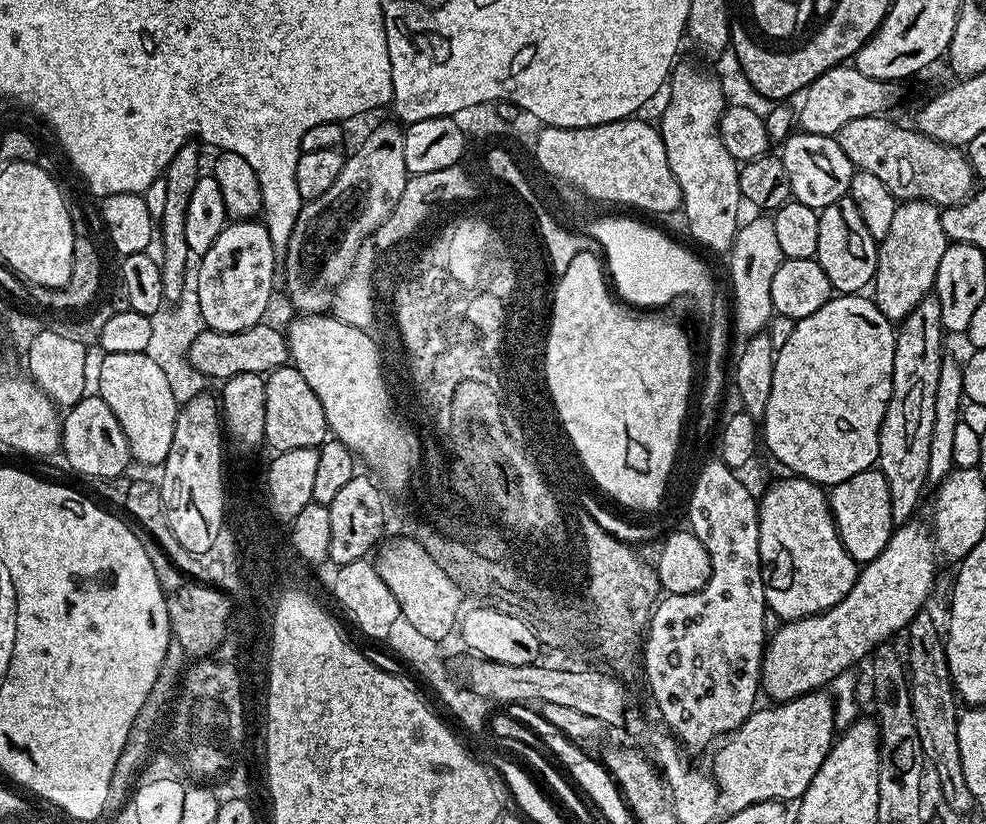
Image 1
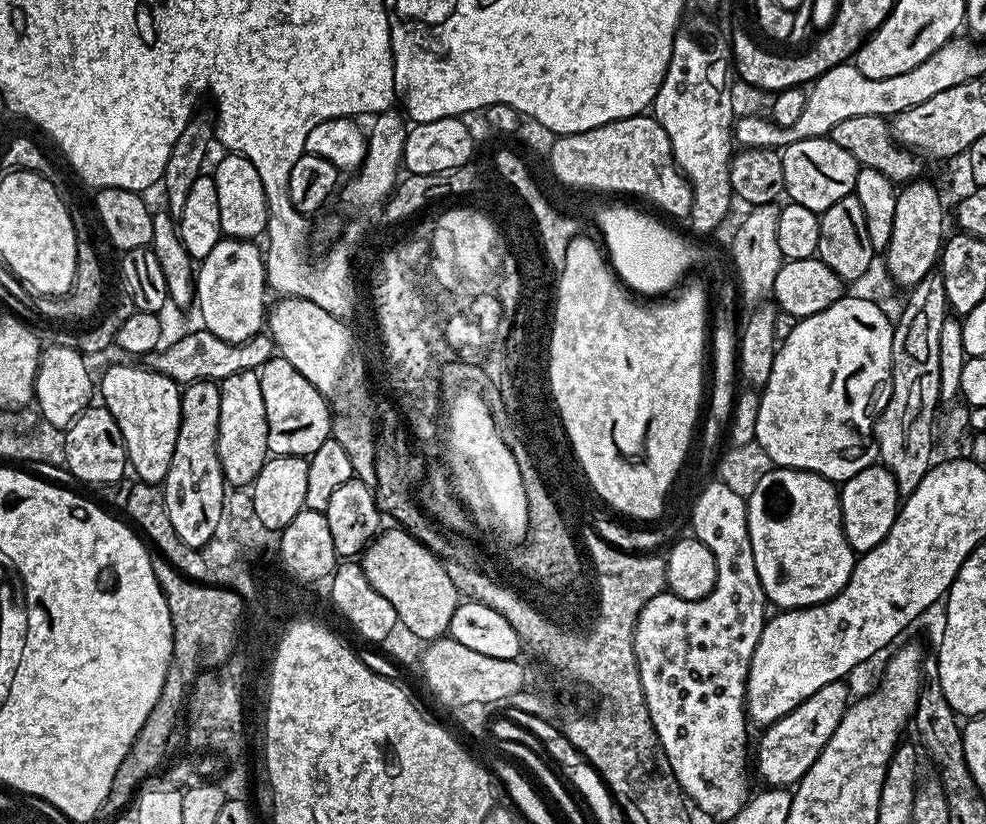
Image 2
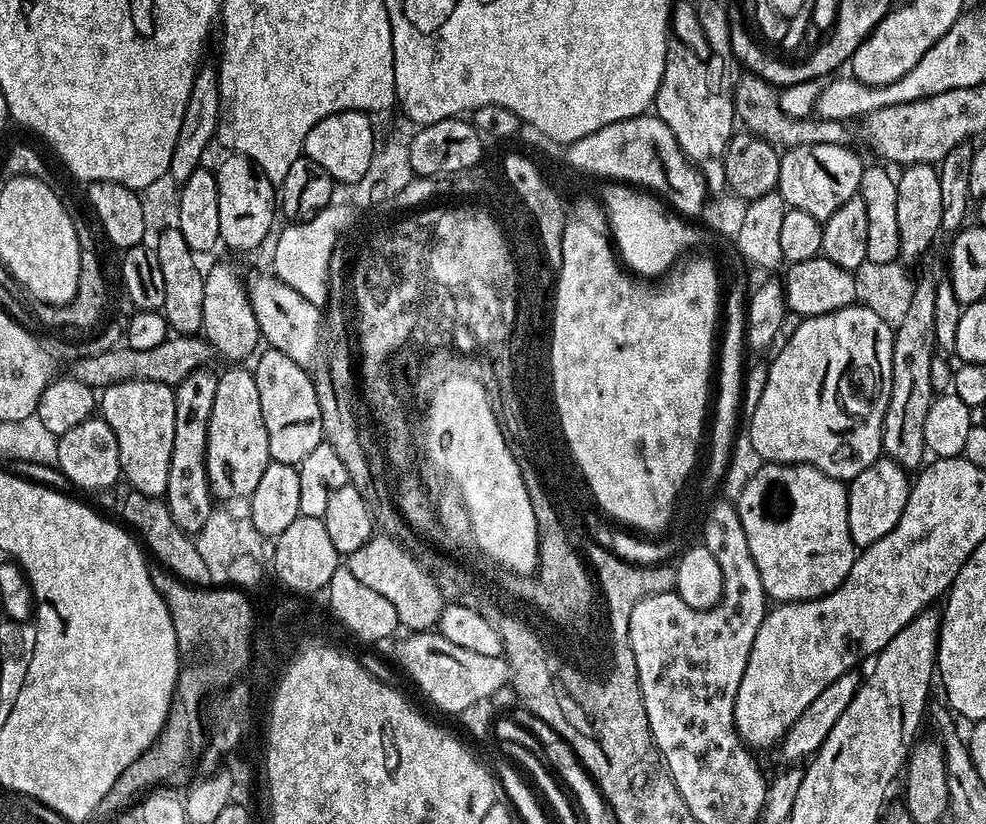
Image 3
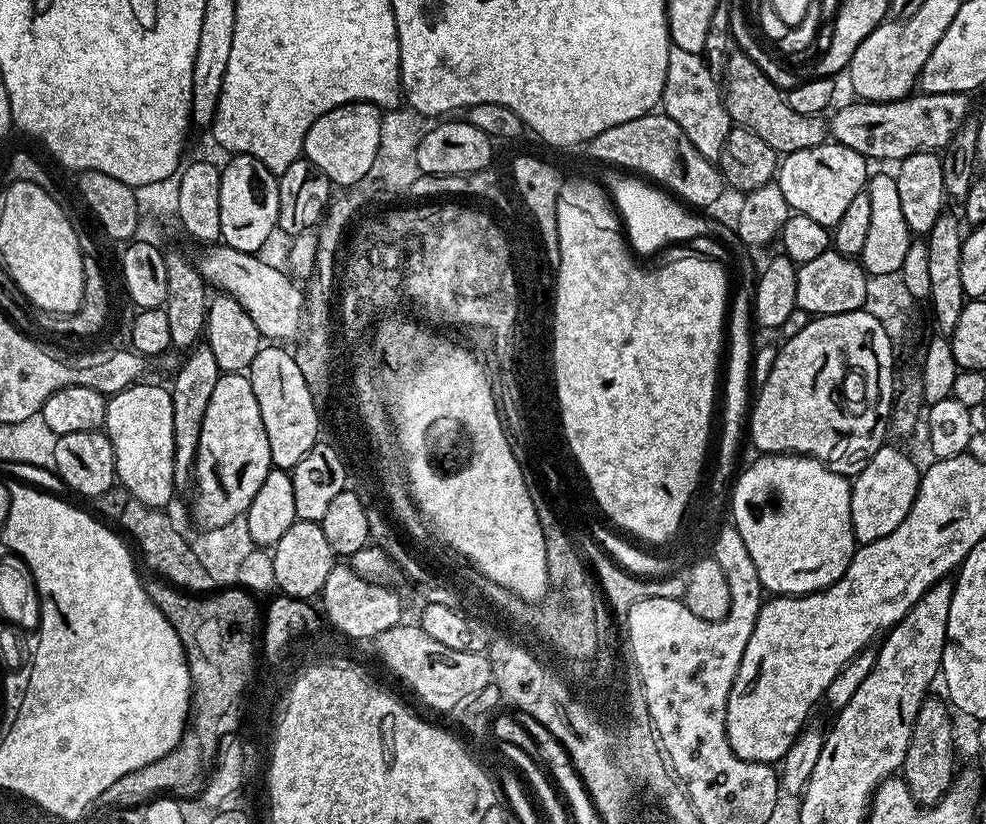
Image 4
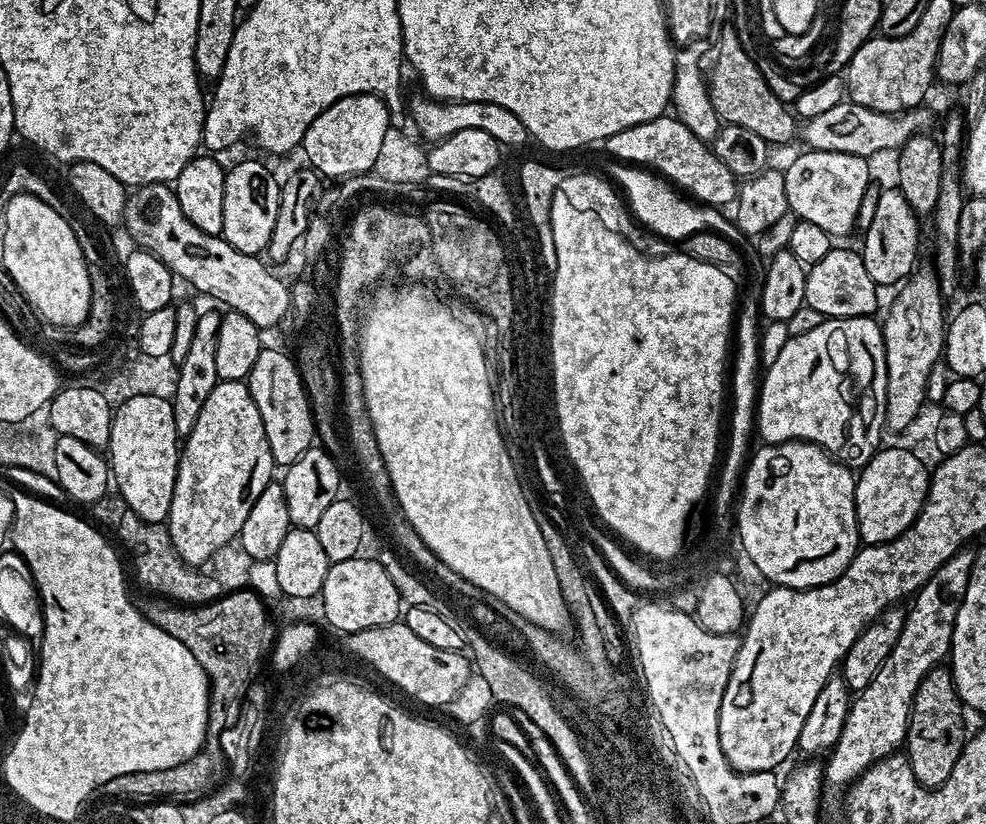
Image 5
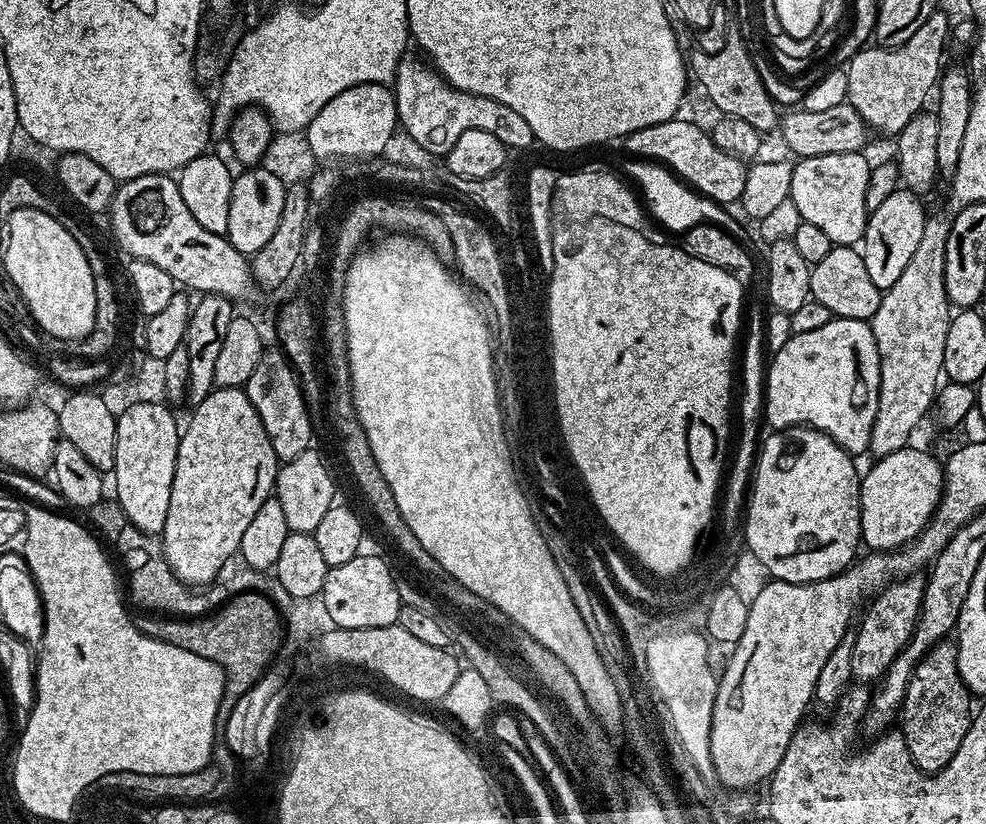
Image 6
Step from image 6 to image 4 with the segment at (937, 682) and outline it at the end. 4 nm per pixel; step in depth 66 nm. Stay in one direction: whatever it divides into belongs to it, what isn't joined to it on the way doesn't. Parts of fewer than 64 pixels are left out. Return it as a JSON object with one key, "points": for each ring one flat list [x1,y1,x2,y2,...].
{"points":[[928,698,918,710,917,717,914,718,913,732,910,734,909,750,906,751,902,767,902,779,910,794,925,806,936,804,942,799,952,789,952,782,958,775,956,732,952,729,953,713,949,705,943,699,940,700]]}

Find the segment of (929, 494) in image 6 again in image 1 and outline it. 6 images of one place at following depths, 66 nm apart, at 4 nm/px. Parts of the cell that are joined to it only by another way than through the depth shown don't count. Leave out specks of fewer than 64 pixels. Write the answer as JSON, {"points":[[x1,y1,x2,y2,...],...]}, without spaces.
{"points":[[869,470,846,478,846,482,831,485,828,505,832,507,832,517,844,548,856,559,857,565,868,564,886,546,892,536,894,525,891,518,890,490,887,480,879,470]]}

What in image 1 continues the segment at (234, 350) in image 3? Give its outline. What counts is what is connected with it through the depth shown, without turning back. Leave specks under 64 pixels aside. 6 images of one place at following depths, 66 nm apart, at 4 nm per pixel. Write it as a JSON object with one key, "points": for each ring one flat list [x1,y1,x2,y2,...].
{"points":[[255,219,229,223,222,234,214,238,214,246,210,246,210,250,206,250,201,258,198,297,205,325,214,332,241,332,261,323,267,317,264,315,272,300,272,283,275,280,278,280,278,252,271,245,270,234,264,223]]}

